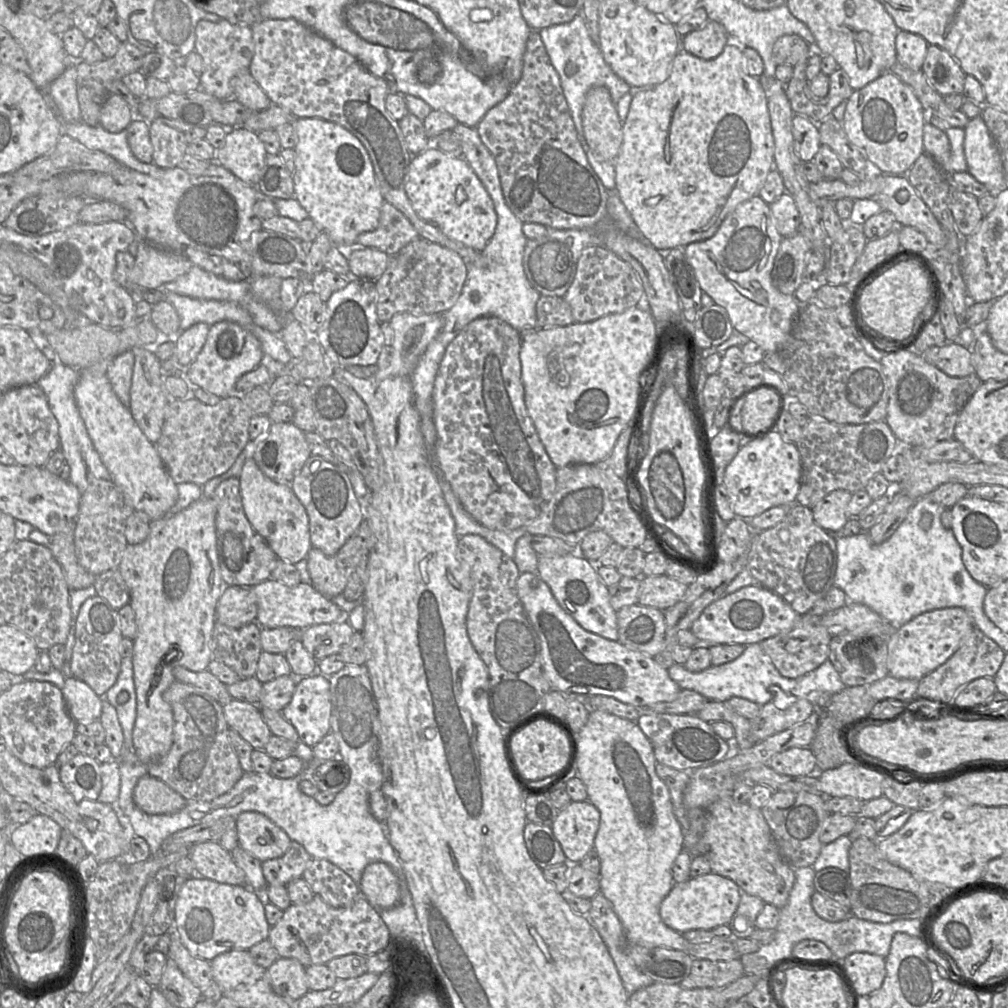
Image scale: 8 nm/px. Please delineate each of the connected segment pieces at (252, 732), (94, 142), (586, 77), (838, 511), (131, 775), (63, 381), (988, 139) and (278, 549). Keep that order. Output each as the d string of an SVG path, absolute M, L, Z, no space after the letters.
M231 699L223 705L223 711L230 728L236 730L253 749L264 749L272 733L257 704Z
M62 122L62 132L73 139L78 140L91 150L102 151L122 165L151 175L161 177L164 169L152 163L144 163L138 160L132 153L128 140L126 129L119 133L111 133L105 130L101 124L90 126L80 122Z
M582 13L576 15L570 22L543 28L539 33L551 63L559 74L561 87L569 107L577 137L587 156L588 162L605 188L608 191L616 190L614 161L599 161L591 151L583 133L582 110L587 92L592 87L604 86L608 88L611 99L617 107L618 116L623 122L627 117L634 90L615 74L605 62L599 45L589 35Z
M835 490L826 495L811 509L815 522L829 533L841 530L849 519L847 507L852 494Z
M345 665L340 671L329 676L329 683L331 699L330 733L335 736L338 742L338 757L347 764L350 770L348 785L336 794L332 803L325 806L320 805L313 797L305 795L299 789L300 781L310 779L310 771L322 762L327 761L314 758L312 747L301 741L297 742L294 755L299 757L306 766L299 775L293 778L278 778L269 772L244 772L241 779L225 794L210 801L186 800L186 805L181 810L172 814L159 815L147 814L135 804L133 791L139 779L148 774L147 765L139 760L133 749L124 747L117 760L100 764L102 789L97 800L105 804L116 804L118 800L118 807L128 818L133 834L145 839L149 845L151 855L157 854L161 850L163 842L178 831L224 817L236 818L242 812L254 811L265 815L284 830L291 841L301 844L312 859L324 859L333 863L348 874L357 885L361 881L364 868L373 862L384 862L393 872L395 868L400 884L400 879L404 879L401 862L388 840L385 826L374 818L369 808L370 793L381 789L382 770L378 757L380 722L368 669L365 665Z
M61 362L52 363L53 365L50 371L37 382L37 385L44 391L49 408L59 424L59 449L63 452L70 467L70 476L68 480L83 494L88 486L90 478L111 480L111 475L103 464L89 437L85 423L80 416L76 404L74 389L79 379L79 370Z
M981 116L970 119L964 130L967 171L985 185L990 194L997 196L1006 188L997 144Z
M247 458L240 474L240 490L245 514L252 527L266 540L277 558L296 564L307 557L312 544L310 540L309 519L307 512L294 494L290 484L277 483L258 468L253 458Z

